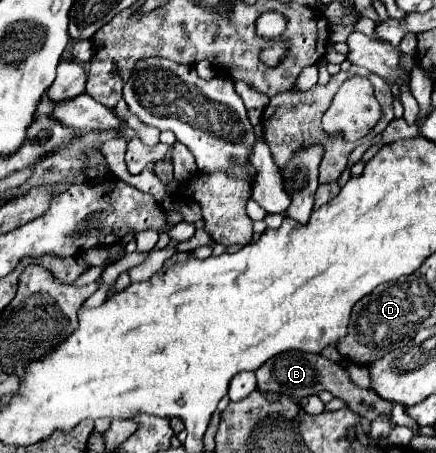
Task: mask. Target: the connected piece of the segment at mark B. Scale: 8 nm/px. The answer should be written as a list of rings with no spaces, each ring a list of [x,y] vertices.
[[[299,351],[279,353],[279,355],[271,357],[269,361],[265,361],[255,371],[255,375],[257,375],[257,385],[261,387],[261,391],[277,391],[277,393],[291,395],[295,399],[301,399],[301,397],[307,397],[307,395],[317,395],[319,391],[329,391],[329,393],[333,393],[333,397],[343,399],[351,411],[365,417],[367,421],[375,419],[375,415],[391,415],[391,403],[381,399],[373,389],[357,387],[351,381],[349,373],[341,365],[331,363],[321,355],[299,353]]]

